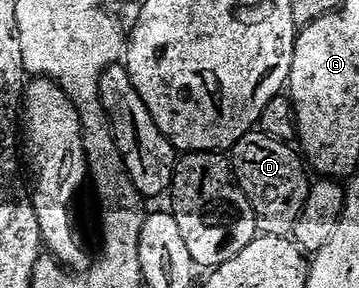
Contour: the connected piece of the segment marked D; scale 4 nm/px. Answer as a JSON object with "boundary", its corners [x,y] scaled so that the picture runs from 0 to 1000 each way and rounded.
{"boundary":[[[691,455],[641,507],[643,594],[666,660],[705,719],[710,792],[721,809],[802,819],[827,774],[827,747],[838,747],[838,719],[850,719],[861,587],[847,549],[811,510],[802,493],[777,490],[730,455]]]}

